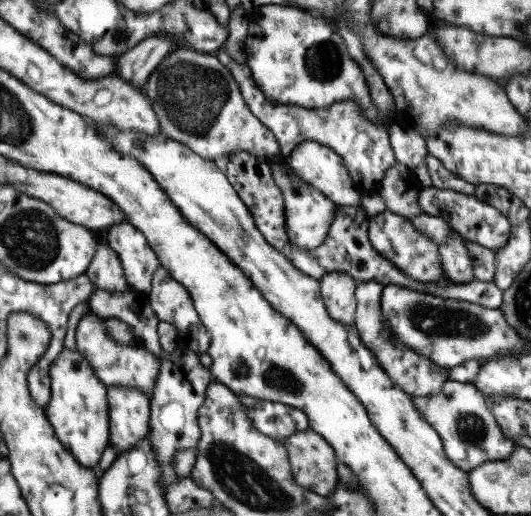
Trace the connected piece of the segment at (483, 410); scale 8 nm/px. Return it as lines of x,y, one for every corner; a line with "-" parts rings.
446,381
437,394
413,396
413,405
420,416
440,437
445,457
461,471
469,471
486,461
505,459
512,451
513,440
496,424
486,399
473,384

